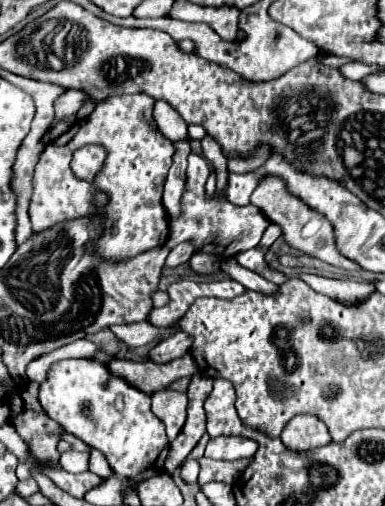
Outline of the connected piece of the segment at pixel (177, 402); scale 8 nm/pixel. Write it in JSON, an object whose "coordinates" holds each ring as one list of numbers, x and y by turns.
{"coordinates":[[166,388,152,394,152,412,164,422,168,440,174,440,176,434,182,430,186,420,186,404,188,398,184,392]]}

